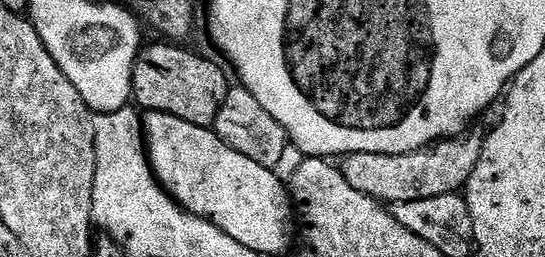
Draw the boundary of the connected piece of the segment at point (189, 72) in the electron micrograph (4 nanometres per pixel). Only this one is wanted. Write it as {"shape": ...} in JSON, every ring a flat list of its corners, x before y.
{"shape":[[157,42,161,43,142,46,137,55,133,70,132,102,142,112,171,113,171,117,179,117,179,121,191,121,191,125,212,128,219,111,223,109,223,101,227,101,231,86,231,80,225,76,226,68,221,68,213,59,204,59,188,51,185,45]]}

